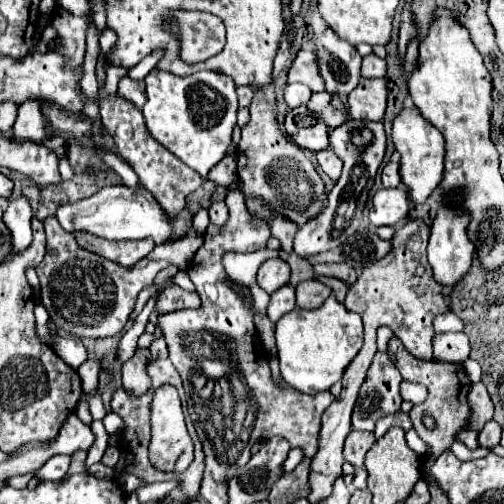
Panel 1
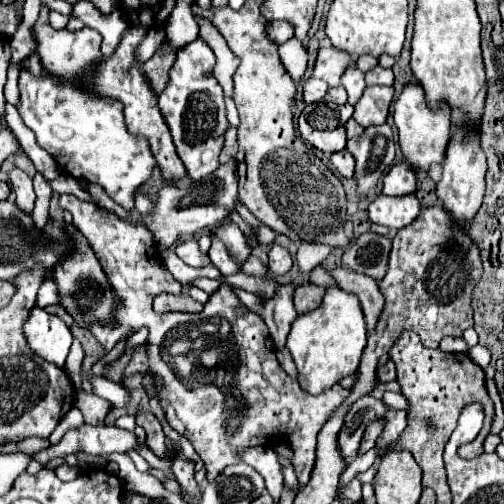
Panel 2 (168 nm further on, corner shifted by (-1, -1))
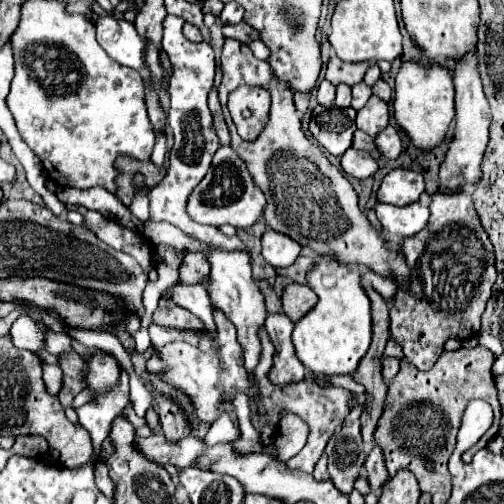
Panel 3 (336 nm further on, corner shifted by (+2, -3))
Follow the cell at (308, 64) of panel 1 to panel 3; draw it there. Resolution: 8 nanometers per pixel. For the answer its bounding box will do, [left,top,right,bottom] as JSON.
[326,56,370,86]

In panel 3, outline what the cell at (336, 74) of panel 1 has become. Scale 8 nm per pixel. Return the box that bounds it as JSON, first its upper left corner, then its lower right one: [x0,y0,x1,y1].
[352,82,372,110]

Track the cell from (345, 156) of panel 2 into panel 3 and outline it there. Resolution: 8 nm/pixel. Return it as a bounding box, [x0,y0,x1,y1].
[340,148,378,178]

